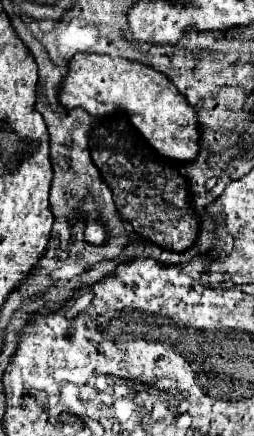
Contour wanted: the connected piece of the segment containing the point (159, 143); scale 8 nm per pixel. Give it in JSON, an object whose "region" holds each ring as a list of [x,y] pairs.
{"region":[[[75,54],[69,62],[69,76],[63,80],[61,84],[61,94],[59,100],[65,108],[83,108],[93,116],[115,116],[115,114],[127,114],[127,118],[131,120],[131,124],[143,134],[143,138],[165,158],[171,160],[181,160],[181,162],[189,162],[197,156],[197,140],[199,140],[199,132],[197,132],[197,116],[195,110],[187,104],[185,96],[177,92],[177,88],[167,80],[165,74],[133,62],[133,60],[125,60],[125,58],[111,58],[107,54]]]}

